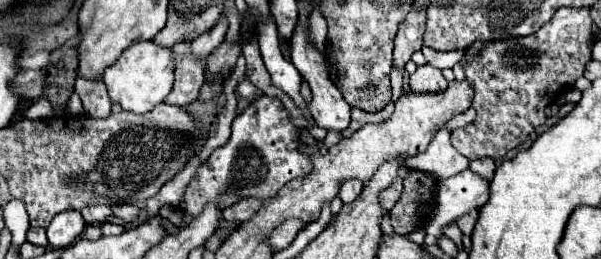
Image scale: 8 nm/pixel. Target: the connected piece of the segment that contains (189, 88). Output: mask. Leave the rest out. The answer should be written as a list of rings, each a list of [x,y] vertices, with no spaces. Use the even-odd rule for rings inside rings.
[[[182,41],[176,43],[172,49],[176,53],[176,69],[174,69],[176,81],[172,93],[166,97],[166,103],[182,107],[198,97],[206,77],[204,77],[204,67],[200,63],[194,63],[194,59],[190,59],[190,43]]]

